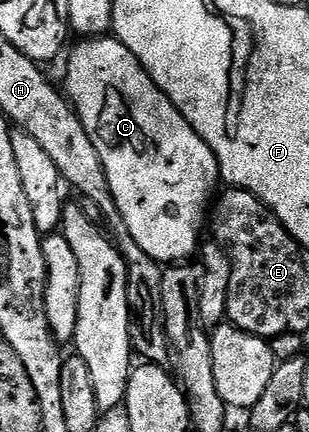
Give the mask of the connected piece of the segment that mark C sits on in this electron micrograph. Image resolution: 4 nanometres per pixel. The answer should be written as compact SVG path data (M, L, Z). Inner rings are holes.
M98 36L88 40L78 41L78 46L73 51L70 49L69 67L65 70L65 86L64 93L67 95L72 107L77 111L77 115L81 118L83 128L87 128L87 136L91 136L91 144L95 144L95 152L99 152L99 160L103 160L103 172L107 172L107 184L111 188L111 196L115 200L115 204L119 208L119 212L123 216L123 220L127 224L131 236L135 240L135 244L139 244L139 248L143 248L143 252L147 252L147 256L151 256L162 264L181 264L198 253L199 247L202 245L201 229L206 229L207 215L211 210L211 203L214 201L215 193L213 189L219 186L221 182L221 169L217 163L215 152L211 152L211 148L199 136L199 132L195 132L195 128L191 128L191 124L187 124L187 120L183 120L183 116L175 108L175 104L171 104L171 100L165 93L154 84L151 76L147 76L147 72L139 64L139 60L135 60L135 56L131 56L131 52L126 48L115 36Z

